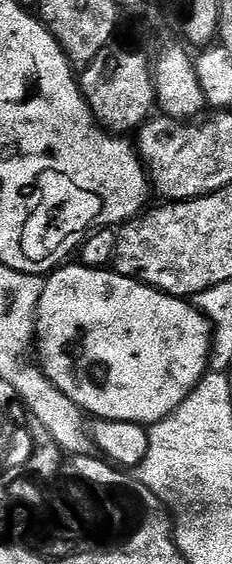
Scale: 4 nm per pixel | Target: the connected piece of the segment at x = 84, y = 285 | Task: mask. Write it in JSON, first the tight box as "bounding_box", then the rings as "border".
{"bounding_box":[34,264,212,428],"border":[[[64,264],[57,270],[52,270],[46,275],[43,283],[43,291],[39,297],[39,306],[35,309],[35,336],[34,345],[39,345],[38,365],[43,375],[51,381],[73,404],[88,415],[93,414],[96,419],[105,421],[135,422],[137,425],[150,428],[156,422],[165,420],[179,407],[193,392],[193,388],[208,373],[212,350],[212,327],[205,315],[192,305],[188,299],[175,298],[163,290],[156,290],[153,286],[146,286],[144,282],[138,282],[132,278],[126,278],[116,274],[114,269],[104,268],[94,270],[82,264]]]}

